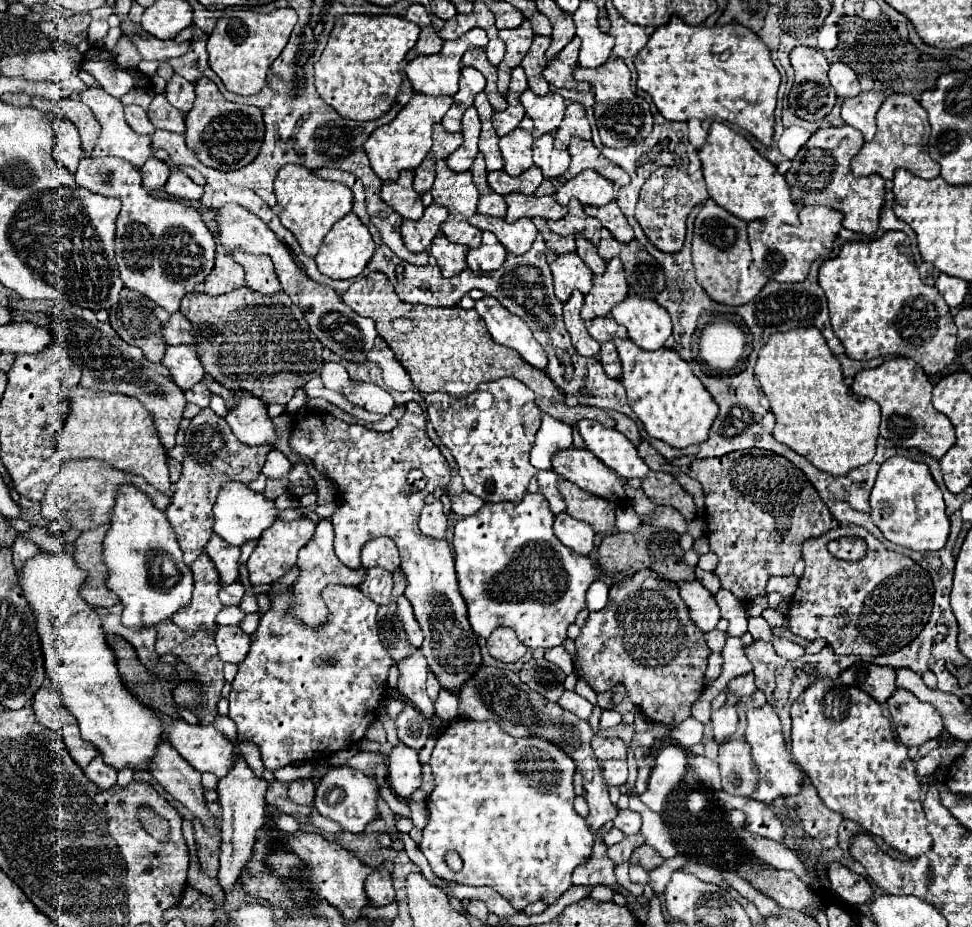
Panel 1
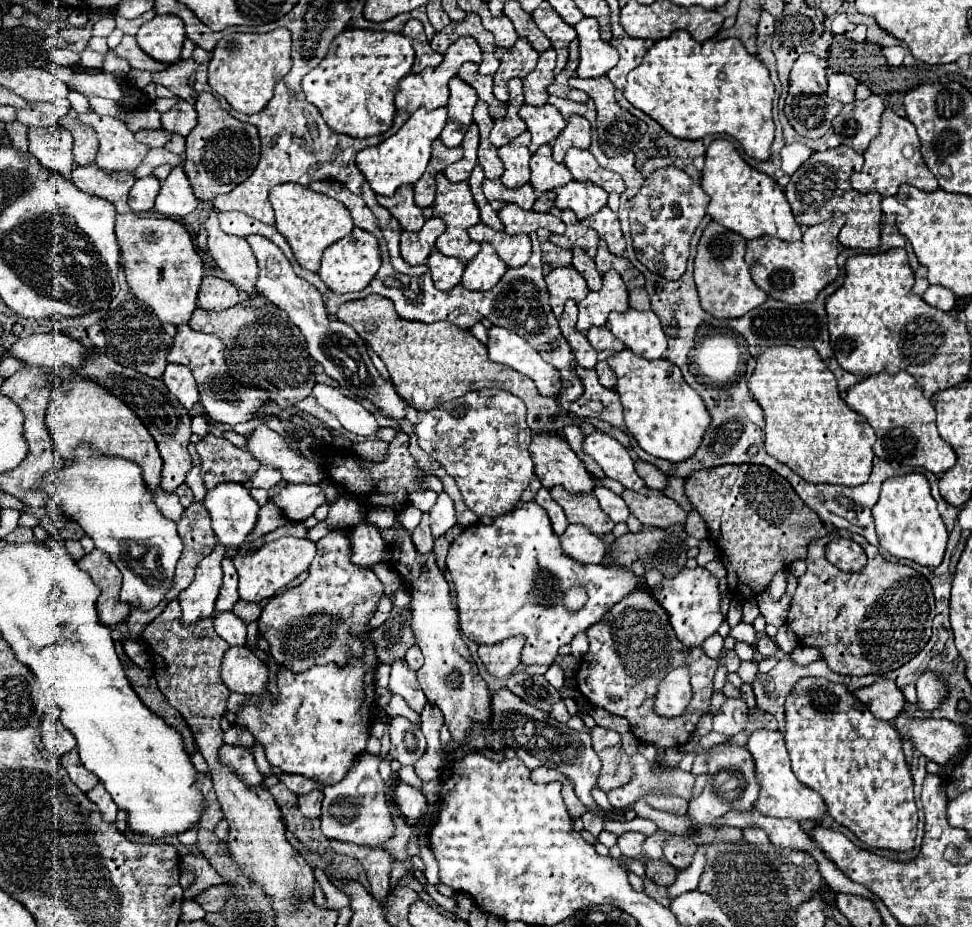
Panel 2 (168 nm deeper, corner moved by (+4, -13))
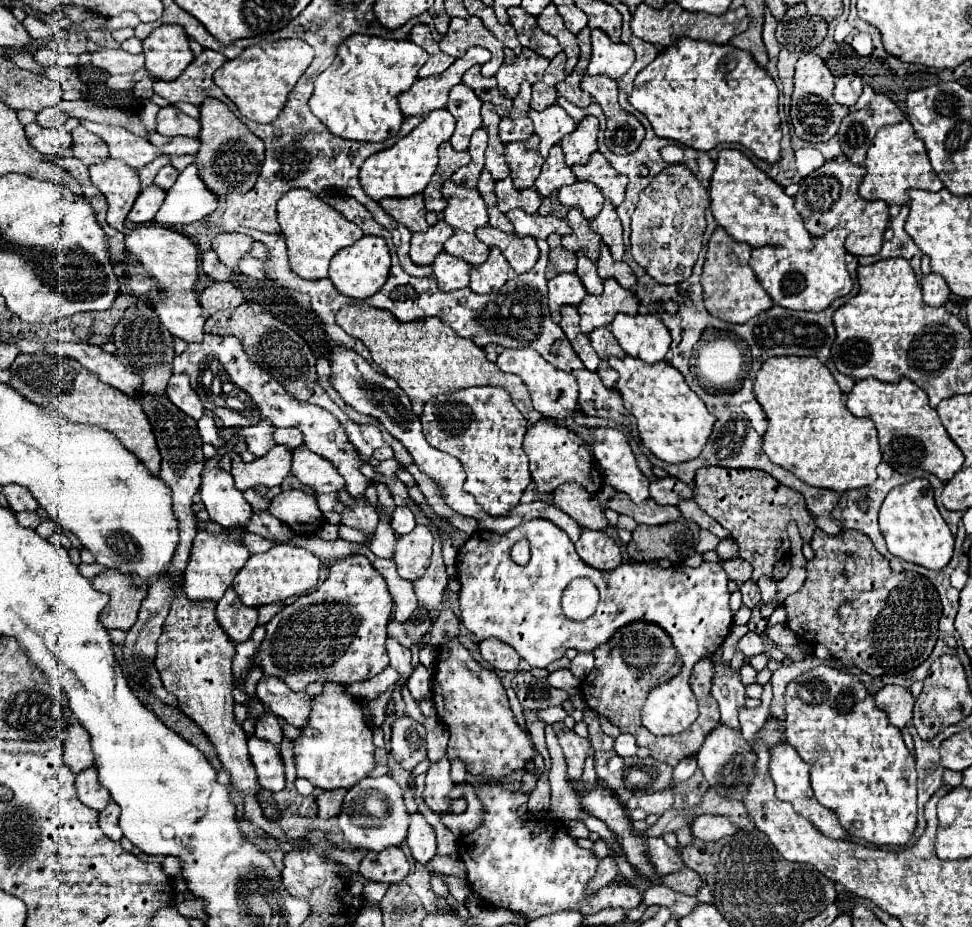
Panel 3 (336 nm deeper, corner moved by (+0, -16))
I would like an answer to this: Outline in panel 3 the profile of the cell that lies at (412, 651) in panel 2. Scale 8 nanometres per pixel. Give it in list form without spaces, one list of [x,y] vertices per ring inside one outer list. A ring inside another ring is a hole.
[[[419,664],[419,666],[413,670],[413,674],[409,676],[407,688],[409,688],[409,692],[411,692],[411,696],[413,696],[413,700],[415,700],[417,704],[421,704],[423,700],[433,698],[431,674],[429,674],[429,670],[427,670],[423,664]]]

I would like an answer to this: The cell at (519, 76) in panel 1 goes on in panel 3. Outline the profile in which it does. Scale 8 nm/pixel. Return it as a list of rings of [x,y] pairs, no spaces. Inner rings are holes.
[[[523,82],[517,98],[513,100],[513,110],[499,124],[499,138],[503,144],[527,140],[533,134],[533,122],[527,116],[529,100],[531,100],[531,84]]]

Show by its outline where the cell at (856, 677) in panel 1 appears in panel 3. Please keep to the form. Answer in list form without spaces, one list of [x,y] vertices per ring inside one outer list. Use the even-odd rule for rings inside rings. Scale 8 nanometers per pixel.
[[[889,684],[875,694],[875,702],[879,704],[879,708],[883,708],[889,714],[891,724],[895,724],[897,728],[905,728],[909,724],[913,716],[915,698],[907,688]]]

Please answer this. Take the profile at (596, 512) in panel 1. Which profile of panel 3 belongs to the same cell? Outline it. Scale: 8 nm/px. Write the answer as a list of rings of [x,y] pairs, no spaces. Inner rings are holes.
[[[565,482],[557,486],[553,490],[553,502],[587,530],[605,530],[609,526],[597,496],[589,494],[581,484]]]

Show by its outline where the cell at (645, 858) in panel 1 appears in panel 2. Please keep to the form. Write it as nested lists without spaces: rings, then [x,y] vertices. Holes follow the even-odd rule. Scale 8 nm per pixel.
[[[657,859],[657,861],[649,861],[645,865],[645,875],[657,883],[657,885],[673,885],[675,877],[677,877],[677,869],[673,865],[669,865],[665,859]]]

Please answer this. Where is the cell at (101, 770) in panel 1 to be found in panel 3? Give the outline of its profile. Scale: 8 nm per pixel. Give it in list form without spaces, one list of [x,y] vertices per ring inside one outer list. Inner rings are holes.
[[[109,802],[109,806],[99,814],[99,826],[111,840],[119,842],[123,838],[123,832],[119,828],[119,806],[115,802]]]

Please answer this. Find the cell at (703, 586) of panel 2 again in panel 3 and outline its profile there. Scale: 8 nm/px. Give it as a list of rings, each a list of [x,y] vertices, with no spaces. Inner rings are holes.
[[[529,520],[527,524],[523,524],[523,528],[513,528],[511,532],[507,532],[503,536],[495,536],[493,532],[483,532],[483,530],[475,532],[467,540],[467,544],[459,550],[457,572],[459,572],[459,582],[463,586],[461,596],[459,596],[459,610],[461,610],[461,622],[465,624],[465,628],[477,640],[499,638],[501,642],[513,646],[519,652],[519,656],[523,660],[527,660],[529,666],[547,668],[553,660],[563,658],[569,648],[575,648],[577,652],[593,652],[595,646],[611,640],[619,628],[623,628],[631,622],[643,620],[643,622],[663,628],[671,636],[671,642],[675,646],[683,666],[681,666],[681,674],[655,686],[649,692],[649,696],[643,704],[643,710],[641,710],[641,722],[655,736],[679,734],[695,722],[699,712],[697,712],[695,694],[691,692],[691,686],[689,686],[691,668],[695,666],[697,660],[709,658],[717,652],[717,648],[723,644],[723,640],[731,632],[731,624],[733,624],[733,614],[729,608],[731,592],[727,590],[729,578],[719,564],[703,562],[697,568],[689,568],[683,564],[671,566],[671,568],[661,568],[659,564],[637,564],[637,562],[631,564],[629,562],[629,564],[621,564],[619,568],[615,568],[611,572],[599,572],[597,568],[585,566],[579,560],[579,556],[575,552],[575,544],[569,540],[569,536],[561,528],[557,528],[549,520]],[[521,538],[527,538],[531,542],[531,560],[525,566],[517,566],[509,554],[511,546]],[[577,576],[589,578],[597,586],[597,592],[599,592],[593,614],[583,622],[569,620],[561,610],[563,590]]]

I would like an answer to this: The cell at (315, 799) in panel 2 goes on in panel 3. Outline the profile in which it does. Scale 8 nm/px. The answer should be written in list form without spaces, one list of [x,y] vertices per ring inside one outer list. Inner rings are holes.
[[[337,790],[337,792],[323,792],[321,796],[317,796],[317,806],[319,806],[319,818],[333,818],[341,814],[341,806],[343,806],[343,798],[345,798],[347,790]]]

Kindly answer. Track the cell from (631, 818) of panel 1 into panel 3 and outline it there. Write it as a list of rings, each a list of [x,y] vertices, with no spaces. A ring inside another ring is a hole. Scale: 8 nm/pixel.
[[[659,836],[659,838],[647,838],[647,846],[649,846],[649,852],[653,852],[653,854],[651,854],[651,862],[653,862],[655,870],[657,870],[661,876],[679,872],[679,870],[685,866],[683,860],[681,860],[679,850],[667,846],[661,836]]]

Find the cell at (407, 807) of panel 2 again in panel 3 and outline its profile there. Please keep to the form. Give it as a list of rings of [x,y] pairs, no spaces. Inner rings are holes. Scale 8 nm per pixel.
[[[411,814],[411,828],[407,836],[411,856],[419,864],[427,864],[435,856],[435,830],[425,822],[423,814]]]

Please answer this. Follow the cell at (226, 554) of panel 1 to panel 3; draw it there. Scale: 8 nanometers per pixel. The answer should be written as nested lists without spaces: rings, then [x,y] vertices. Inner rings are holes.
[[[229,588],[223,598],[217,602],[217,624],[227,632],[233,644],[247,642],[257,626],[257,608],[247,608],[235,596],[233,588]]]

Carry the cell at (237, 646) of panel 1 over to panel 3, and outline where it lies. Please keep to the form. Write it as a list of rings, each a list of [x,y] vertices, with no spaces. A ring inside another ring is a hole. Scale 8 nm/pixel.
[[[263,676],[257,684],[257,698],[267,704],[267,708],[281,720],[295,728],[305,728],[309,724],[309,712],[313,696],[307,692],[293,692],[279,678]]]

